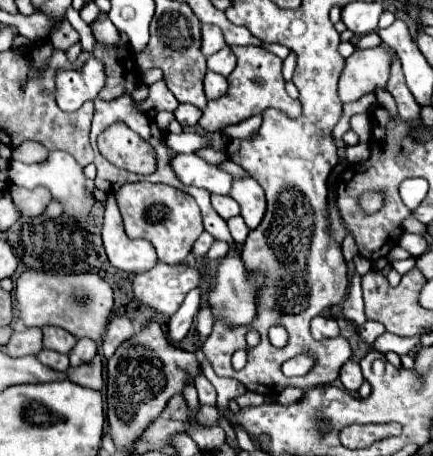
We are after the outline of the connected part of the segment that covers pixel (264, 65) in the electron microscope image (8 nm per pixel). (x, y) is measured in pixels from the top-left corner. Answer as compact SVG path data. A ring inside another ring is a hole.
M231 46L233 54L237 56L237 68L229 74L229 90L217 100L211 100L207 108L203 110L203 116L199 120L199 126L205 132L221 130L227 124L237 124L249 116L255 116L263 112L265 108L279 108L289 118L301 116L301 102L289 98L285 92L285 80L281 74L283 60L259 46Z

